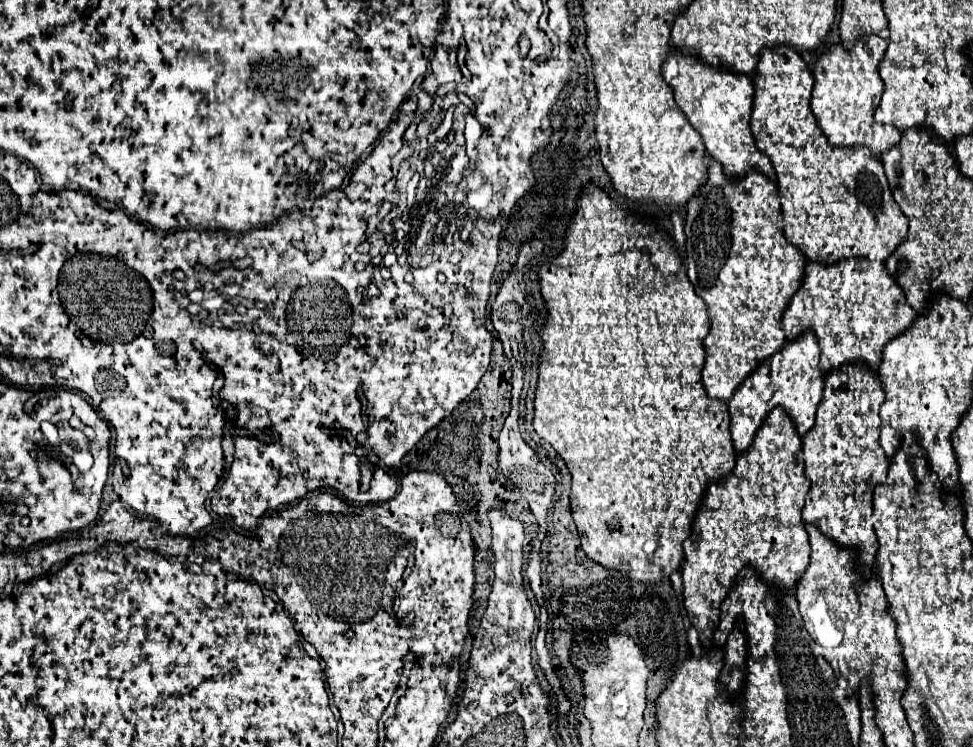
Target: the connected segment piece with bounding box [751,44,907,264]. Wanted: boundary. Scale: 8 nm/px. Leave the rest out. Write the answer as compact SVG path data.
M779 44L775 48L763 48L759 52L759 64L753 72L755 94L751 132L757 148L769 156L775 168L785 238L795 248L799 248L805 258L823 264L831 264L841 258L889 258L889 254L907 238L907 218L891 196L879 156L875 156L867 146L839 148L829 144L827 136L817 126L817 118L811 114L809 108L809 98L813 90L811 68L803 62L799 52L793 50L793 46Z

